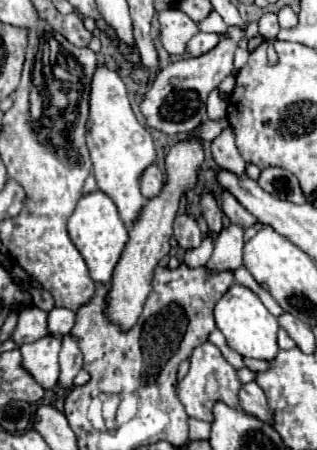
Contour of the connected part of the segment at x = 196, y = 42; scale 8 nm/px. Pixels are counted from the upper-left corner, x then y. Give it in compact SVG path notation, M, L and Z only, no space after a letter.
M199 31L199 33L187 43L187 53L193 55L193 57L199 57L199 55L211 51L217 43L219 43L219 35L217 35L217 33L203 33L203 31Z

